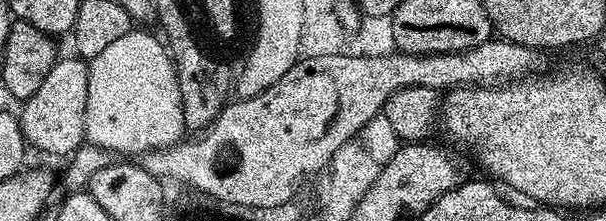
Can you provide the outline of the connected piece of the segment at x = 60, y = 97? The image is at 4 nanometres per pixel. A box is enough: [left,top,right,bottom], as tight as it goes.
[17,57,89,157]

